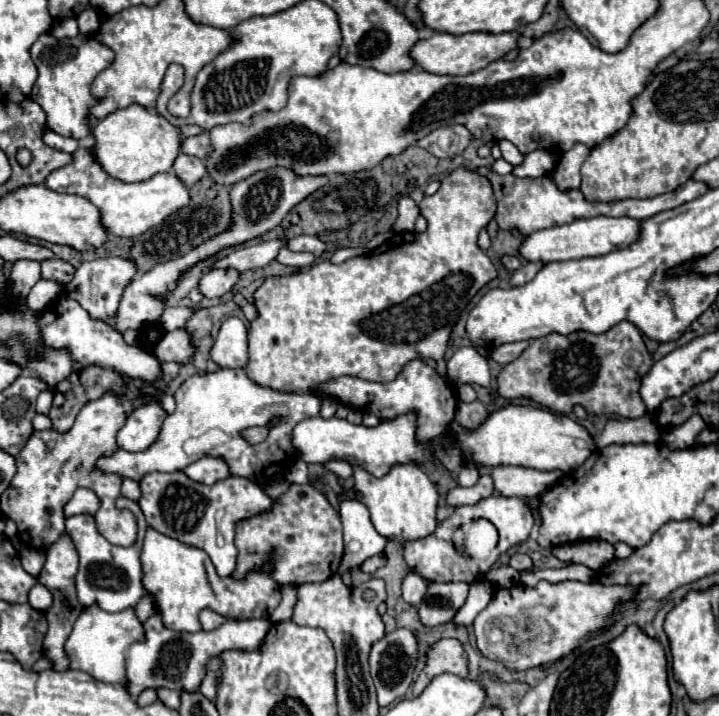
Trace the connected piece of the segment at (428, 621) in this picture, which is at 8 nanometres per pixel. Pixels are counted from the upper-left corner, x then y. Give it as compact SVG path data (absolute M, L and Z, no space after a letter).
M430 583L420 603L420 621L426 627L448 623L468 597L468 583Z

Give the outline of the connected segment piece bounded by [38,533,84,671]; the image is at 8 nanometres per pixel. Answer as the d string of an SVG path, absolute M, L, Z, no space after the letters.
M62 533L60 539L46 551L46 563L38 575L38 581L52 593L54 601L50 605L50 609L46 611L46 619L48 619L48 633L44 637L44 657L48 661L52 661L52 669L56 671L66 671L70 667L68 655L64 653L64 641L68 639L72 625L76 623L76 617L80 617L82 613L82 605L76 597L76 589L74 589L74 575L78 569L78 553L74 549L72 539L68 537L68 533Z

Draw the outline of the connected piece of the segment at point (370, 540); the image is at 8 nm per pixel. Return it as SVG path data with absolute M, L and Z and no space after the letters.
M342 501L340 519L344 527L344 559L340 573L344 573L346 569L362 565L368 557L380 555L388 539L374 529L370 513L360 501Z

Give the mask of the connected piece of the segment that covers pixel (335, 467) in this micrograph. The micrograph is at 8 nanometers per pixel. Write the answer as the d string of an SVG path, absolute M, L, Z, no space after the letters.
M332 459L332 461L324 463L324 469L336 473L336 475L342 477L342 479L348 479L348 477L352 475L352 465L346 463L346 461L338 461L338 459Z

